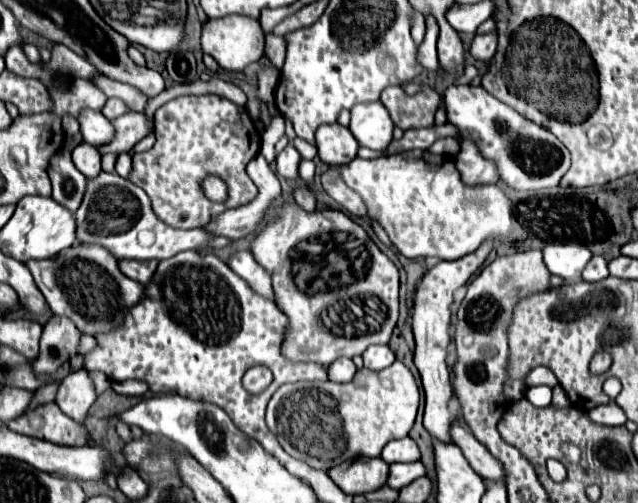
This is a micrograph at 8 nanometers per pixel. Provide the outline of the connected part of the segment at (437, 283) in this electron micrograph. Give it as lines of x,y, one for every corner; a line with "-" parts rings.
485,242
479,246
479,250
467,254
465,258
451,260
451,262
439,262
433,266
421,280
415,292
415,310
413,310
413,334
415,334
415,366
421,374
423,390
425,390
425,418
423,426
431,434
431,438
451,444
451,426
455,422
455,416
449,410
449,402
455,396
453,384
451,384
451,368
447,366
447,348
451,342
451,304
453,294
457,288
461,288
471,274
483,264
487,254
491,252
491,242

